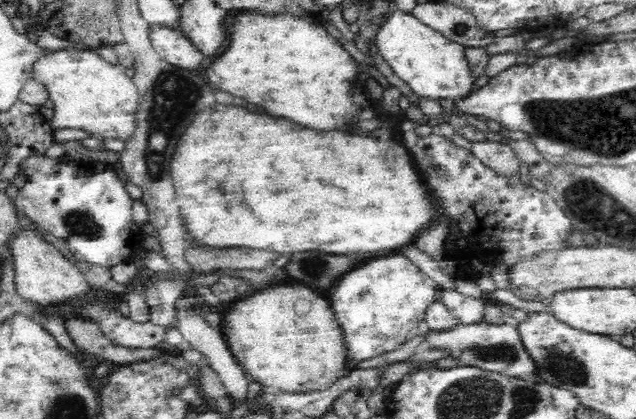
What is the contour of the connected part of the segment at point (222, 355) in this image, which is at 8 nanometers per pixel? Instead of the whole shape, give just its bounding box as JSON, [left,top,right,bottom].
[174,295,249,400]

